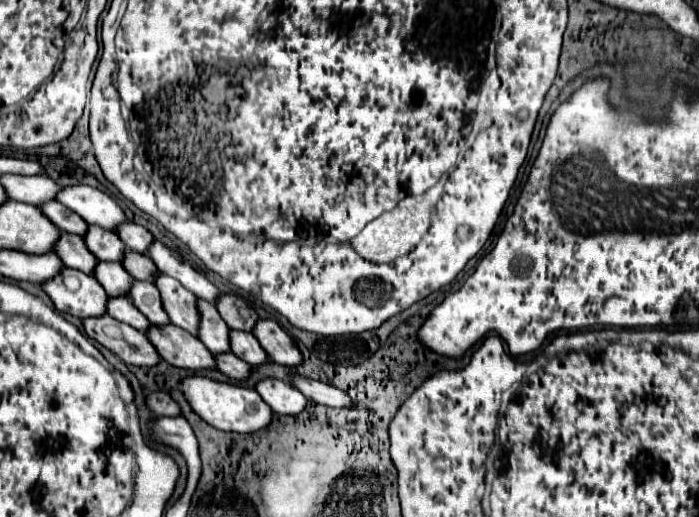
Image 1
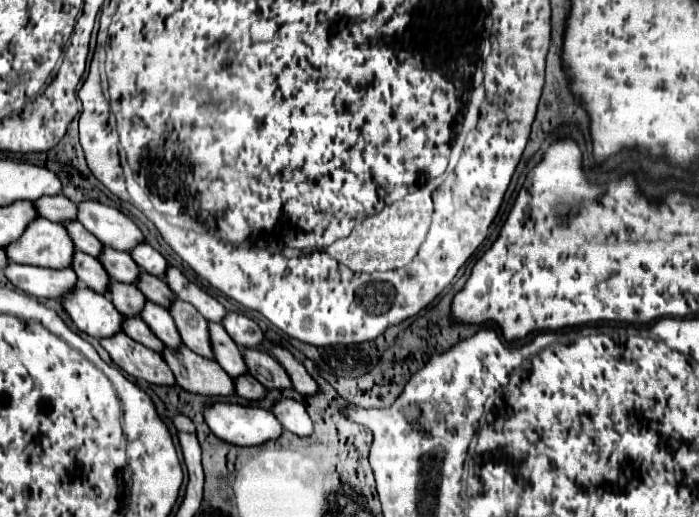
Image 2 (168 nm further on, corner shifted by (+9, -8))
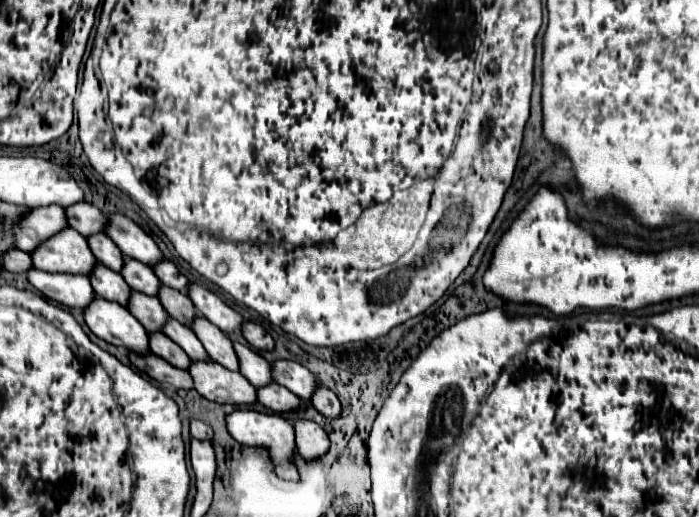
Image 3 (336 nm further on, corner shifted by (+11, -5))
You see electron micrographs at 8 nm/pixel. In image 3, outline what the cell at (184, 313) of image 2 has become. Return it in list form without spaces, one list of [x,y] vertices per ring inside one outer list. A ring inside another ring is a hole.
[[[200,315],[192,323],[192,331],[198,335],[198,339],[202,341],[204,349],[208,351],[212,361],[224,365],[230,371],[238,371],[236,351],[232,347],[232,341],[228,339],[228,335],[224,335],[216,325],[212,325],[206,317],[200,317]]]

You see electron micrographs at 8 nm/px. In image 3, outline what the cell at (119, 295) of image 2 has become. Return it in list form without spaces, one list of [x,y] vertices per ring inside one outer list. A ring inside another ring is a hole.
[[[132,291],[132,301],[128,305],[128,311],[144,325],[148,333],[160,331],[160,327],[164,327],[164,323],[170,319],[164,307],[160,305],[160,299],[142,295],[138,291]]]

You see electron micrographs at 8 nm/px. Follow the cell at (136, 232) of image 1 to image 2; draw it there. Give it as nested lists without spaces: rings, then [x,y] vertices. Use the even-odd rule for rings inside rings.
[[[142,242],[138,246],[134,246],[134,250],[130,252],[130,256],[134,256],[134,262],[138,262],[138,266],[142,270],[146,270],[148,274],[154,276],[164,276],[168,262],[160,256],[160,252],[156,252],[150,244]]]

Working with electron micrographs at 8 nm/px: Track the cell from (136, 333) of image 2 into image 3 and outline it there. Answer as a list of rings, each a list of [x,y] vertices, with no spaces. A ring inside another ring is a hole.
[[[164,333],[150,335],[150,349],[152,349],[152,353],[166,359],[168,363],[172,363],[178,369],[188,369],[192,363],[190,357],[184,355],[184,349],[180,349],[176,343],[172,343],[172,339],[168,339]]]

